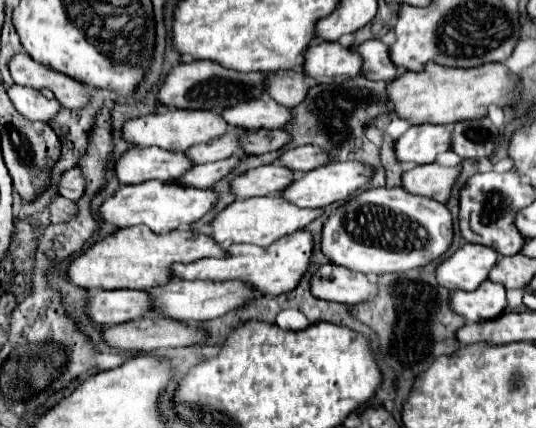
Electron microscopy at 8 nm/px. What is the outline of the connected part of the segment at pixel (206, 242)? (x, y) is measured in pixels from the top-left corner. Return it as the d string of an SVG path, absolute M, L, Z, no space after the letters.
M131 226L119 228L109 236L97 240L93 246L85 248L81 254L73 256L71 262L65 266L65 280L73 286L85 290L115 290L115 288L137 288L147 290L151 286L169 282L167 270L175 262L189 264L193 260L205 256L221 258L225 254L213 238L191 232L191 230L171 230L163 234L151 232L147 226Z

